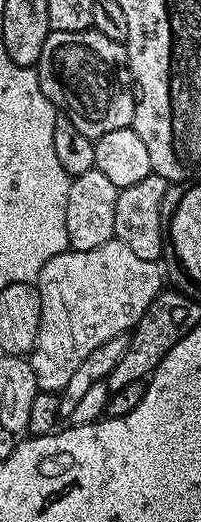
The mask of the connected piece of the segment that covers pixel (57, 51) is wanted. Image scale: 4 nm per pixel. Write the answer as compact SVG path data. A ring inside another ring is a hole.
M94 27L83 32L51 32L44 42L44 50L40 50L36 71L44 98L48 98L48 102L52 102L61 115L68 117L80 134L97 138L108 134L108 130L120 130L133 125L136 89L130 78L130 59L126 57L123 41L104 38L104 34L97 32Z

